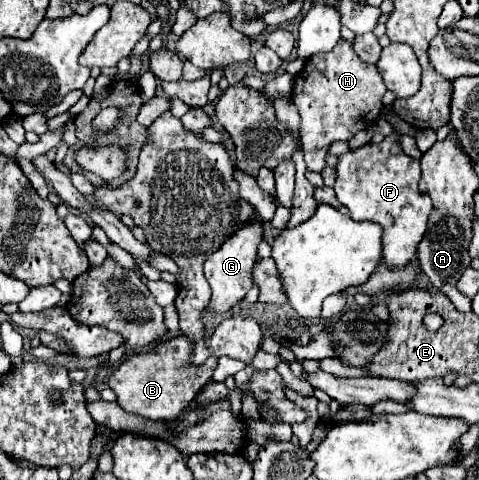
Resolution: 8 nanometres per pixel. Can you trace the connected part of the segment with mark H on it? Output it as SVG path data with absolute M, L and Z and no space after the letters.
M340 38L334 50L326 54L314 54L306 60L292 90L292 102L300 112L300 142L308 170L320 172L326 162L326 148L334 140L348 140L358 130L364 130L382 112L382 96L386 86L374 64L362 62L352 44Z

